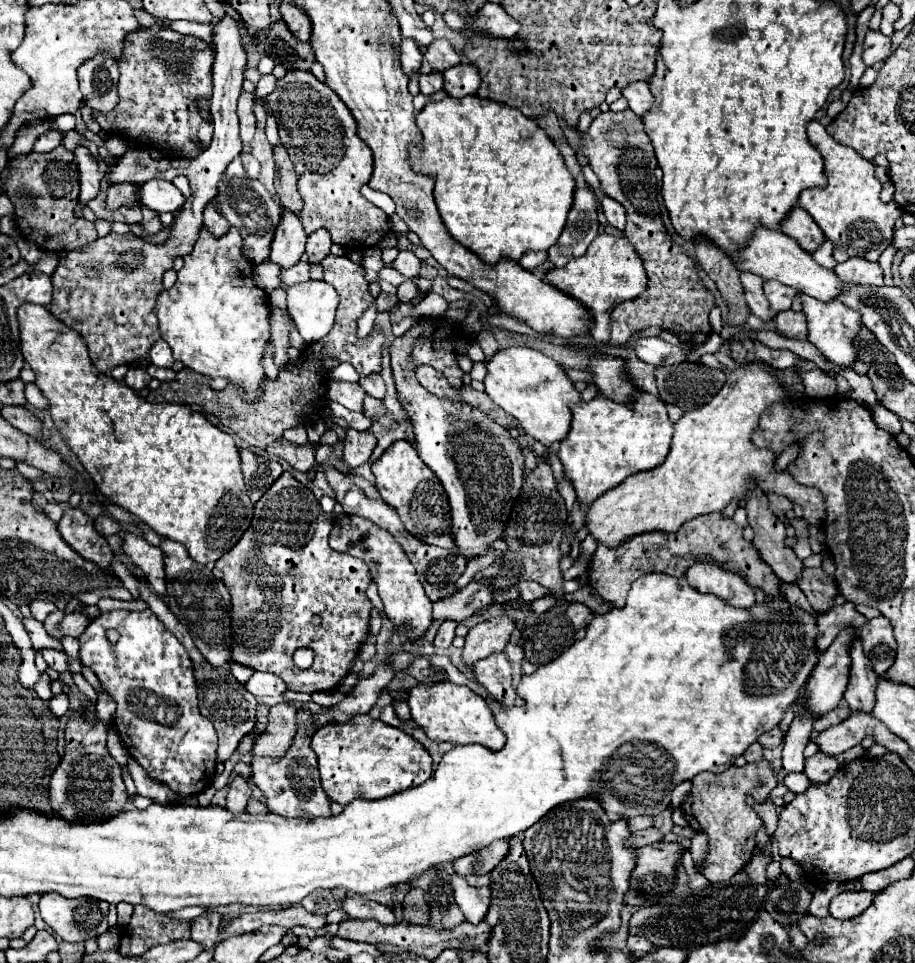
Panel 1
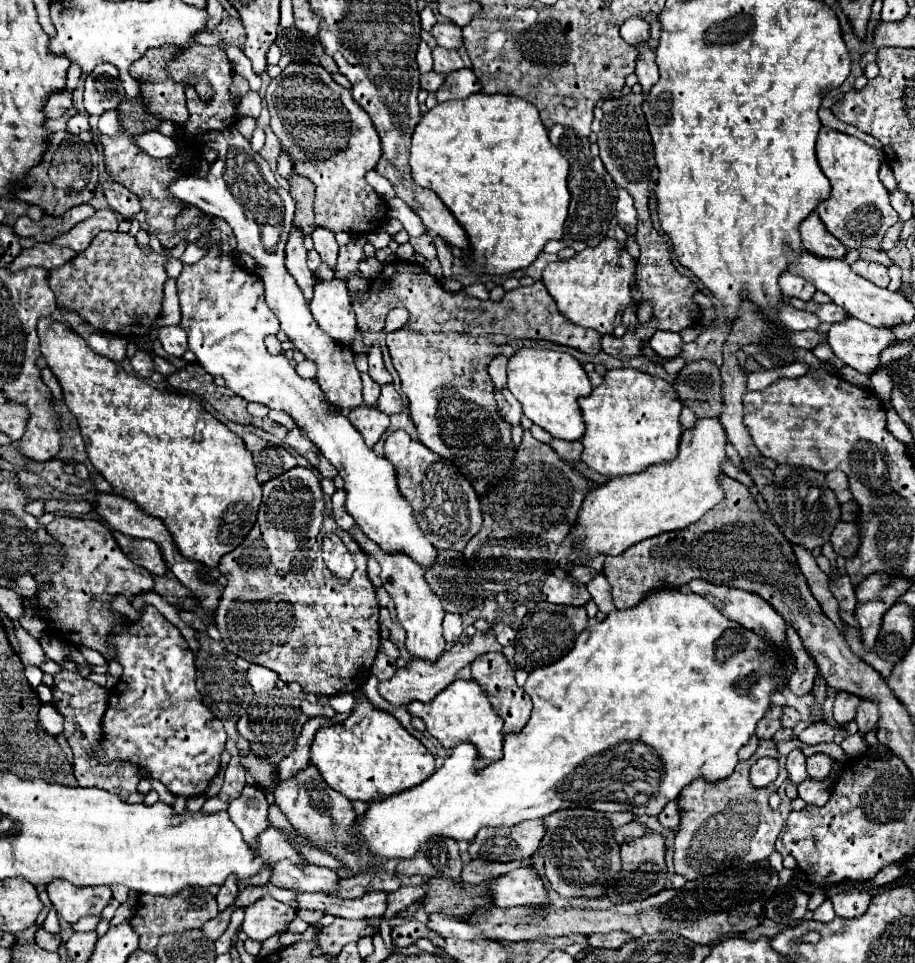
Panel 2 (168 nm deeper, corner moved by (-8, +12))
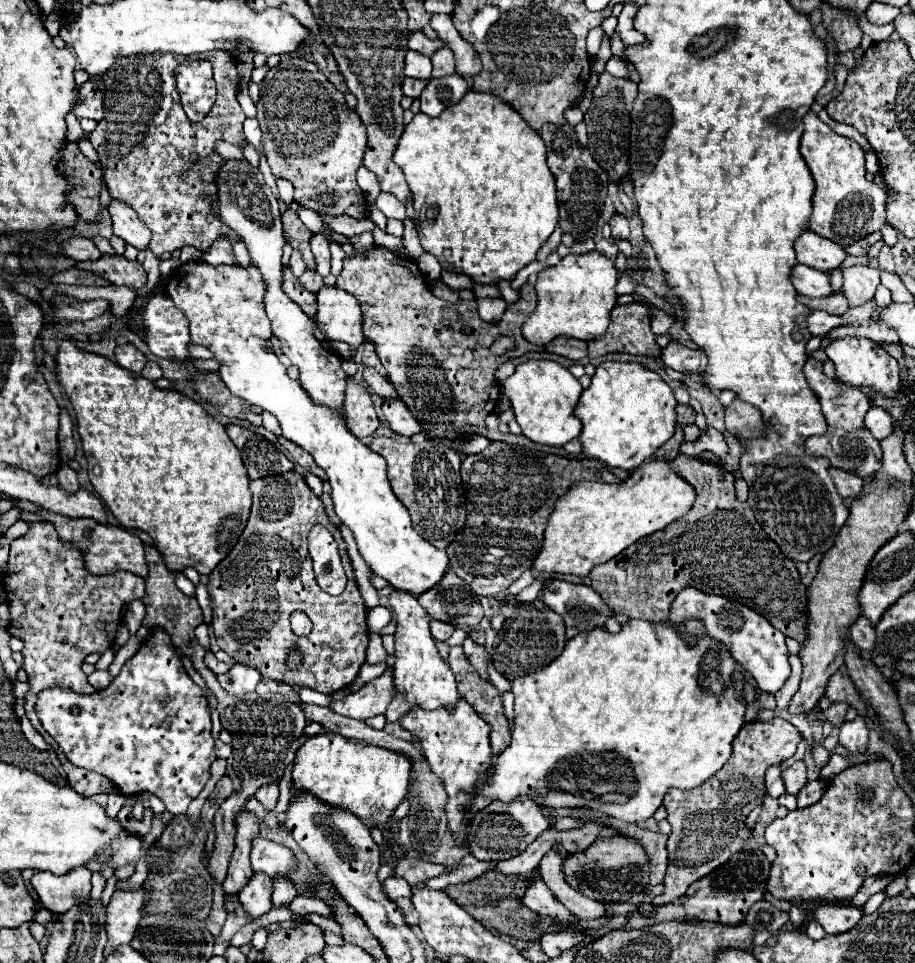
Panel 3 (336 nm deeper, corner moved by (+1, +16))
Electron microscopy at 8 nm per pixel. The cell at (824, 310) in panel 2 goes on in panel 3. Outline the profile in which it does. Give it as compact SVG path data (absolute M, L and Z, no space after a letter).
M837 292L837 294L831 294L831 296L823 296L823 298L819 298L819 300L809 300L809 298L803 298L803 296L797 296L797 300L801 302L801 304L805 304L805 306L809 306L811 310L827 310L827 312L831 312L831 314L843 314L843 312L847 312L849 310L849 304L847 304L847 298L841 294L841 292Z

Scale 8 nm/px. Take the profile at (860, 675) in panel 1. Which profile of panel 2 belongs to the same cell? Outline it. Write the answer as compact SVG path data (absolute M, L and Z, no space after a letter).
M860 702L858 706L858 712L856 712L856 724L858 724L858 732L862 736L866 736L870 730L876 728L876 722L878 722L878 708L874 702Z

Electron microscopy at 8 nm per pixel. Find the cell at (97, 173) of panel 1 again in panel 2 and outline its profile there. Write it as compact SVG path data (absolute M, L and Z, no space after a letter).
M106 182L106 184L102 184L102 190L114 212L122 214L126 222L136 220L136 214L142 210L142 206L140 206L140 200L128 188L124 188L116 182Z

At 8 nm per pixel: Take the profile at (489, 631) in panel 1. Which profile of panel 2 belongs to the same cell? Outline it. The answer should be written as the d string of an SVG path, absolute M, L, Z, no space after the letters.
M490 632L488 636L474 636L474 638L464 638L464 642L458 642L458 644L454 644L450 650L446 650L442 656L440 656L440 660L436 660L436 662L426 662L426 660L410 660L408 662L408 666L404 666L404 668L398 668L396 670L396 674L390 678L390 680L386 680L386 682L380 682L378 684L378 692L380 692L380 696L384 698L384 700L388 700L390 704L394 704L394 706L400 706L400 704L410 704L410 702L414 702L414 700L418 700L418 702L428 702L428 700L432 700L436 694L440 694L448 684L452 684L454 680L456 680L456 672L460 670L460 668L464 668L464 666L468 666L476 656L480 656L480 654L484 654L484 652L500 652L502 650L502 646L496 642L496 638L494 638L494 632Z

